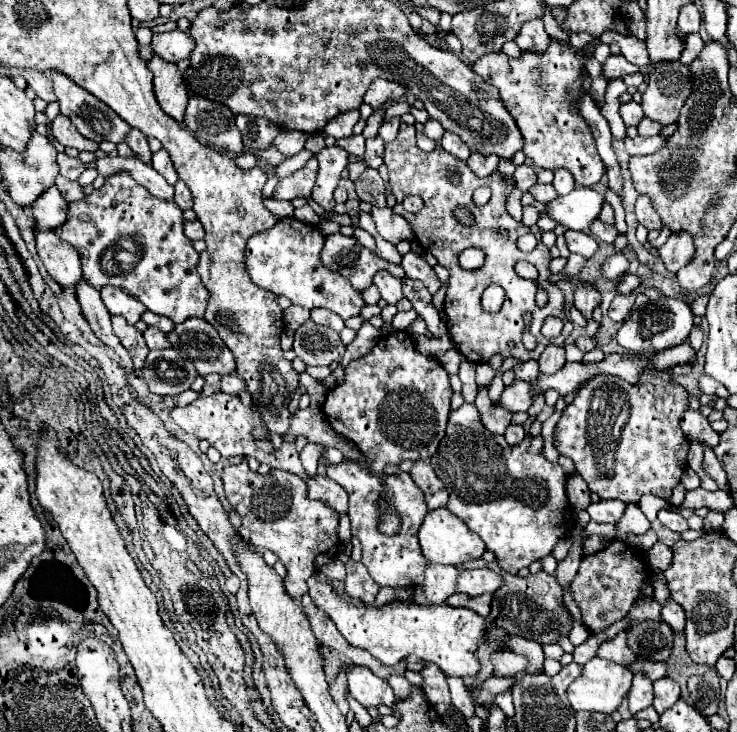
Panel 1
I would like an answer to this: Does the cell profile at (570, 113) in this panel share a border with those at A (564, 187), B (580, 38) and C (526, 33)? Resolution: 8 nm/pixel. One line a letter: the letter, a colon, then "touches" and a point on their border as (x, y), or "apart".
A: touches (569, 173)
B: touches (578, 49)
C: touches (539, 51)

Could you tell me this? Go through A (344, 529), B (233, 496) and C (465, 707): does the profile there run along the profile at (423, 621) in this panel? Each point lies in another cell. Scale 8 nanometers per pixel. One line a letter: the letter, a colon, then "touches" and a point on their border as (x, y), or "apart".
A: apart
B: touches (308, 579)
C: touches (458, 677)

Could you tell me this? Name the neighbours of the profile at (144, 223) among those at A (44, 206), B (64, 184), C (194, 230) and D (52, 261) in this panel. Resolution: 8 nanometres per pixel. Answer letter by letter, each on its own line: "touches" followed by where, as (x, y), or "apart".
A: touches (66, 217)
B: touches (76, 199)
C: touches (184, 233)
D: touches (74, 248)

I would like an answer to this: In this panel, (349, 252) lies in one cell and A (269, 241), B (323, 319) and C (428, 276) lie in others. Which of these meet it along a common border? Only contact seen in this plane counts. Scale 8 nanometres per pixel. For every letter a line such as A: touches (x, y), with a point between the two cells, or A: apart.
A: touches (336, 271)
B: apart
C: touches (403, 270)

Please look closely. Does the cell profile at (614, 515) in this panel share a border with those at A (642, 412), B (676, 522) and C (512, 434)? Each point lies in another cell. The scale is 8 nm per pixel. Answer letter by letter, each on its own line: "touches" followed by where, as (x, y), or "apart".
A: touches (615, 498)
B: apart
C: apart

